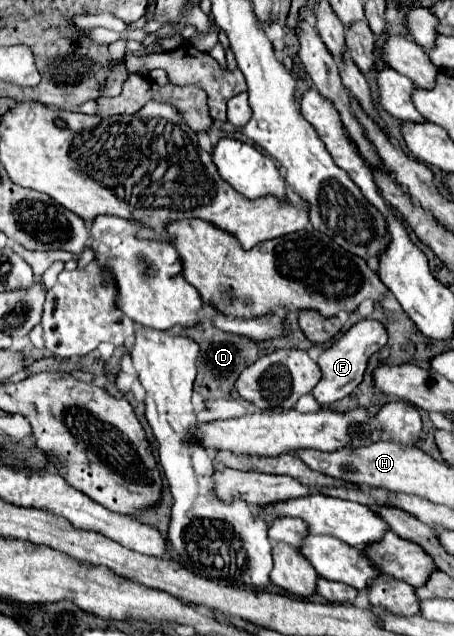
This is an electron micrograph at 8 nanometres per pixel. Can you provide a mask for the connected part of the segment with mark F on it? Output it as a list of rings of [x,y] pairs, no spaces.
[[[363,319],[357,321],[351,329],[347,329],[347,333],[343,333],[331,347],[327,347],[317,361],[321,367],[321,381],[313,389],[313,397],[317,399],[317,403],[329,405],[347,397],[361,383],[369,357],[375,351],[379,351],[385,343],[387,343],[387,329],[381,321]]]

